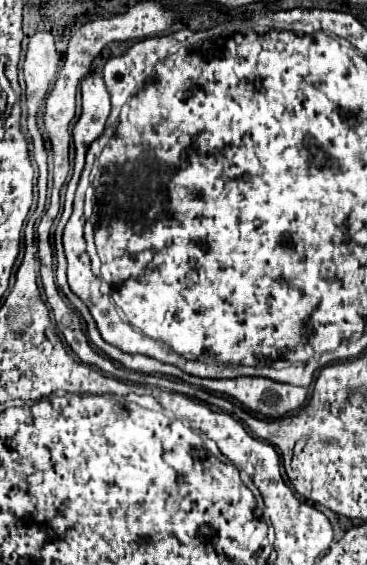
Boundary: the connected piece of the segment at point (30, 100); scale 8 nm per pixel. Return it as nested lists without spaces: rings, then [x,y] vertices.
[[[36,32],[30,42],[28,42],[28,52],[26,52],[26,58],[24,58],[24,78],[26,78],[26,104],[28,104],[28,132],[32,136],[32,142],[34,142],[34,158],[38,162],[38,168],[40,168],[40,178],[38,178],[38,188],[40,188],[40,194],[44,196],[46,194],[46,176],[48,176],[48,154],[46,154],[46,146],[44,146],[44,136],[38,128],[38,110],[48,94],[48,90],[52,88],[54,80],[56,80],[56,74],[58,74],[58,62],[60,62],[60,56],[56,52],[56,46],[54,46],[54,36],[50,32]]]

